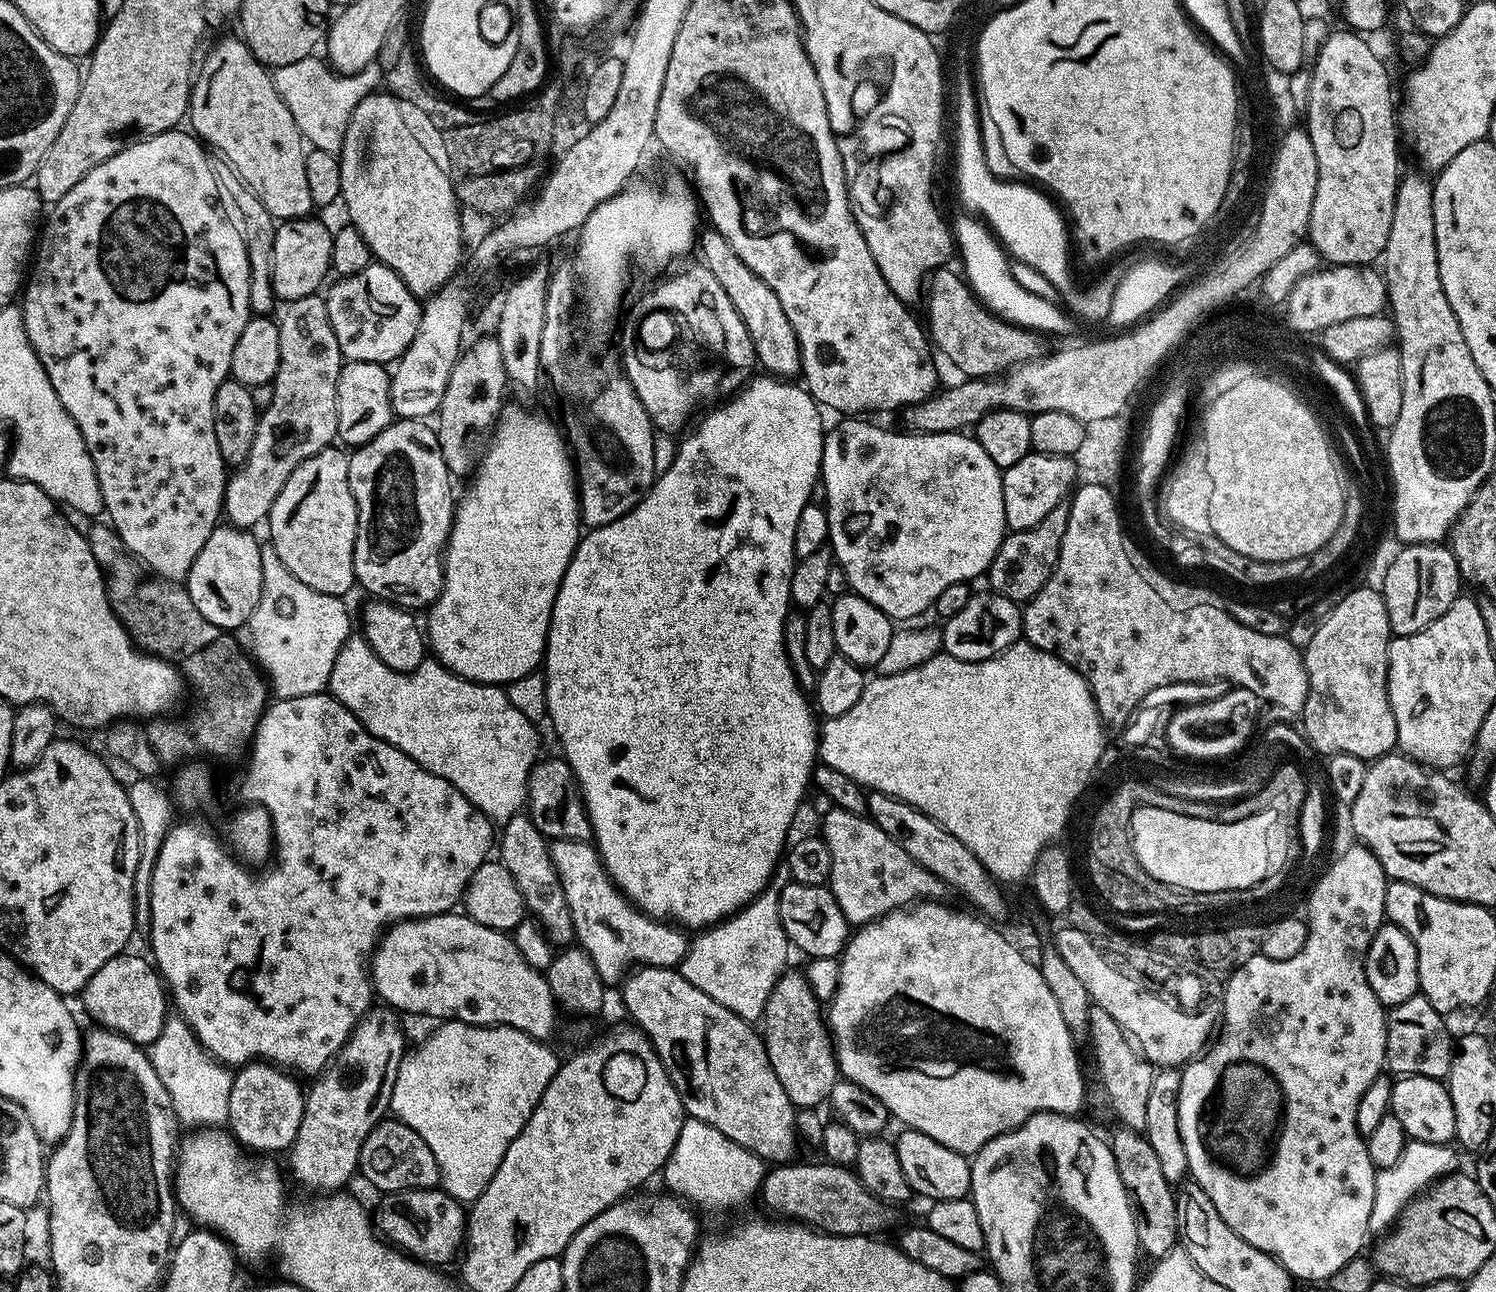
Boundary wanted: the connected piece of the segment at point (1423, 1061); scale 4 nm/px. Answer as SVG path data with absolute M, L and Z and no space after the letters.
M1422 995L1406 998L1406 1002L1393 1004L1386 1012L1386 1068L1400 1076L1429 1076L1444 1080L1450 1070L1454 1051L1454 1036L1444 1025L1445 1017Z

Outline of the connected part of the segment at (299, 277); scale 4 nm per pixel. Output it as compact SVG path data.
M313 218L286 220L276 224L274 238L274 254L272 255L272 288L275 299L280 302L315 296L321 291L320 283L327 278L332 268L332 234L333 229L327 228L320 220Z

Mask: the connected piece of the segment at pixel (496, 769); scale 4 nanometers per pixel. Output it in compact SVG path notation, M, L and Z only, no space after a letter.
M352 634L338 650L338 658L334 658L334 670L330 670L327 691L335 700L342 702L342 706L346 706L346 710L350 710L350 714L354 714L354 718L358 718L358 722L362 722L364 729L372 736L382 738L382 742L390 742L390 746L402 750L402 754L414 758L414 762L418 762L426 770L446 778L446 782L455 786L474 807L482 810L482 814L486 814L486 818L491 820L493 825L502 826L506 822L510 822L510 818L521 815L522 809L528 802L528 779L530 778L530 770L536 765L538 759L536 751L540 748L540 736L536 733L538 731L537 725L531 724L526 718L526 714L522 714L511 704L508 693L503 687L492 682L479 684L473 680L463 680L461 676L451 672L446 665L435 658L426 658L413 672L390 670L390 666L386 666L386 662L377 658L363 634Z

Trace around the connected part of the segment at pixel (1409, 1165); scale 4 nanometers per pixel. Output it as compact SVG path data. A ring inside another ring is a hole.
M1409 1139L1406 1150L1402 1150L1402 1158L1394 1162L1394 1166L1381 1168L1376 1173L1374 1182L1374 1206L1370 1210L1369 1233L1383 1234L1396 1223L1400 1212L1414 1197L1420 1195L1425 1188L1431 1188L1443 1176L1451 1176L1457 1171L1455 1147L1446 1144L1431 1144L1421 1140Z

